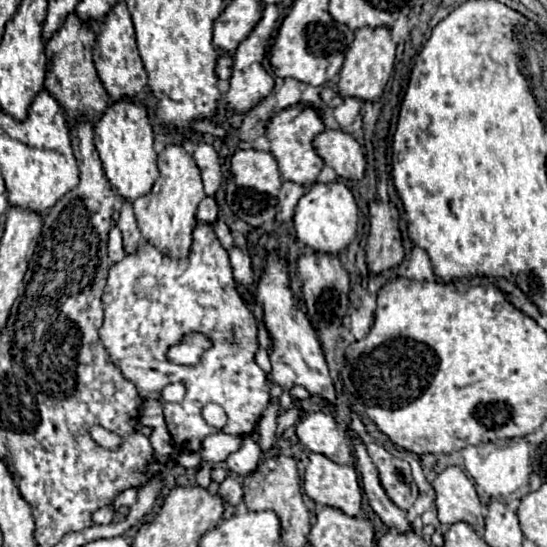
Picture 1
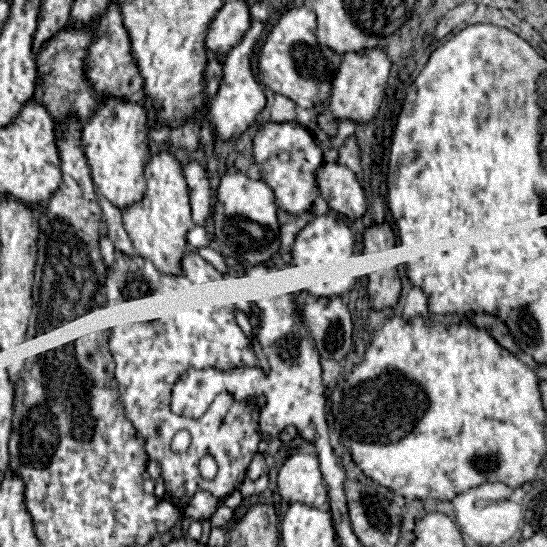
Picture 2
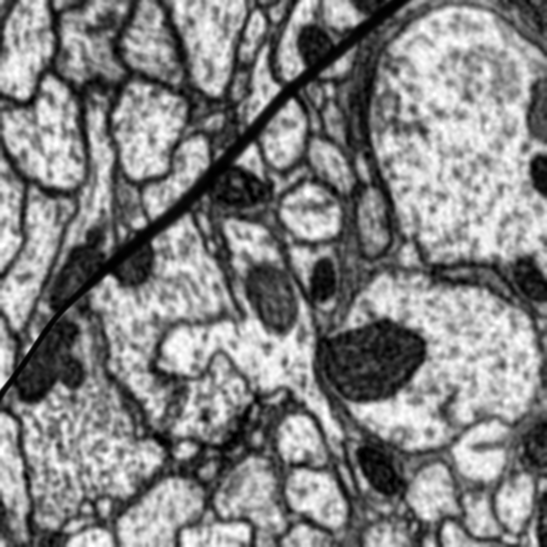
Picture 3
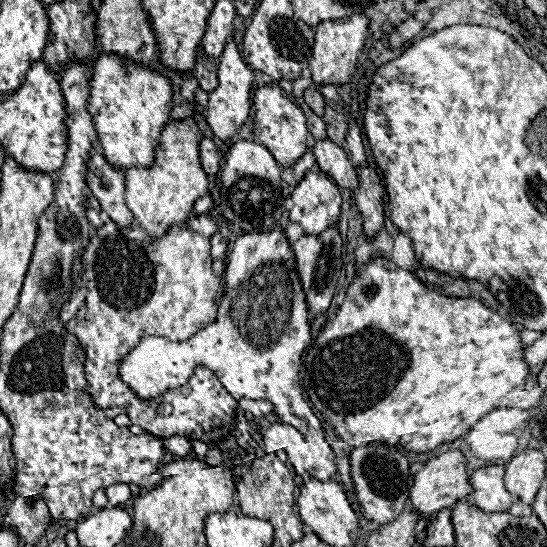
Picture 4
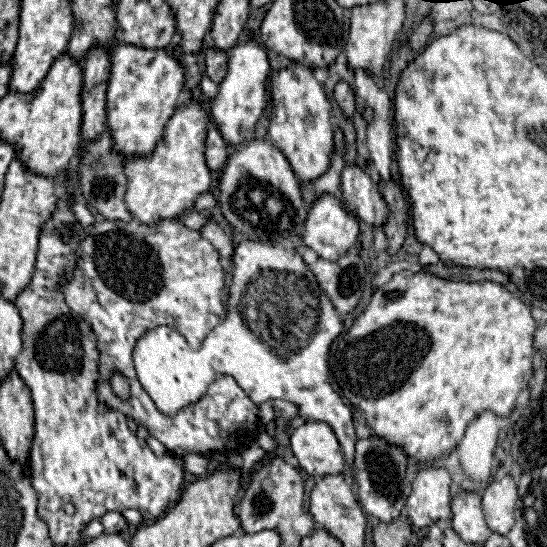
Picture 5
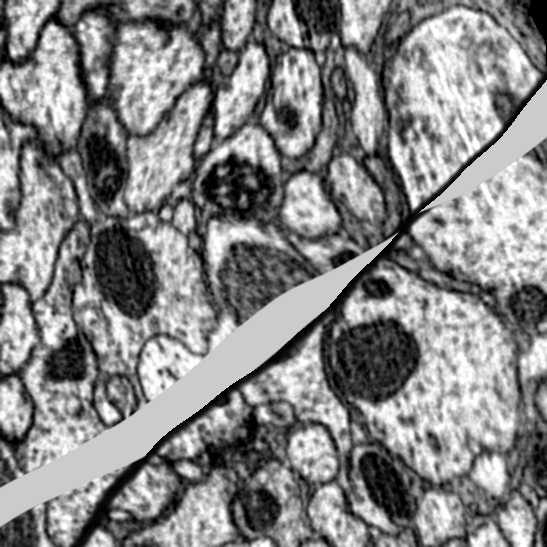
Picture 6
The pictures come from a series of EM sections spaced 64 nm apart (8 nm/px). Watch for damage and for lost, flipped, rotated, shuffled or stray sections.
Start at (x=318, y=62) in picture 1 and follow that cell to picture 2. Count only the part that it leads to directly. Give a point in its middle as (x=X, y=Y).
(x=296, y=64)

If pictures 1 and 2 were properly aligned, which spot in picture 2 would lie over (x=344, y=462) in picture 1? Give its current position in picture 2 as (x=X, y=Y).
(x=320, y=504)

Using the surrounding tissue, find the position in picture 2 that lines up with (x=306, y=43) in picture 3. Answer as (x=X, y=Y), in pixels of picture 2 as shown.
(x=296, y=53)

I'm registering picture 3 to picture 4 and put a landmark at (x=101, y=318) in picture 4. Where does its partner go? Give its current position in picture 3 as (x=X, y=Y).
(x=115, y=302)

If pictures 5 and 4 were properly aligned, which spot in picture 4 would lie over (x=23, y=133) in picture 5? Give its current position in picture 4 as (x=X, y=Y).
(x=14, y=123)

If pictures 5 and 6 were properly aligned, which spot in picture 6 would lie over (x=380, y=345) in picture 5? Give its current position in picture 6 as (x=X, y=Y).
(x=375, y=343)

